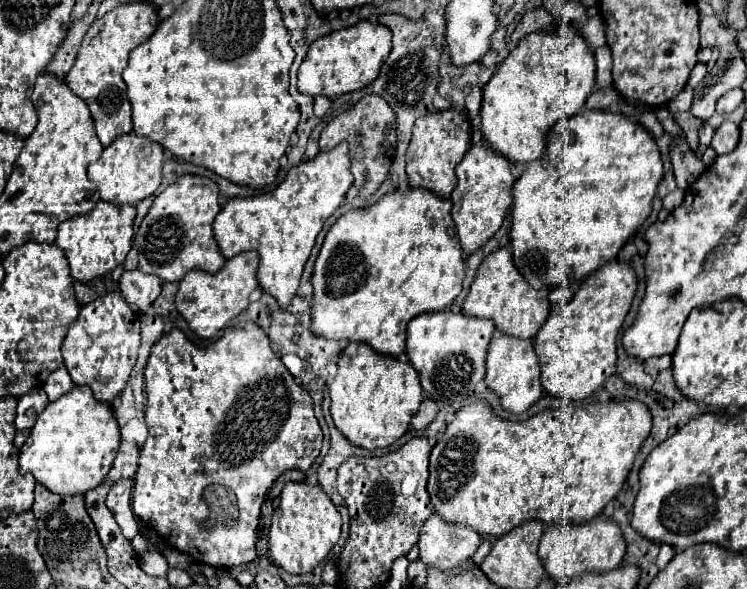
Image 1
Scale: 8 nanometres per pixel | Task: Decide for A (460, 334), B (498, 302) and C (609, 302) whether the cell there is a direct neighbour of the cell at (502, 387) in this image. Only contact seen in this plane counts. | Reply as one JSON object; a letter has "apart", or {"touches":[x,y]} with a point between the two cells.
{"A":{"touches":[490,342]},"B":{"touches":[513,336]},"C":{"touches":[538,363]}}

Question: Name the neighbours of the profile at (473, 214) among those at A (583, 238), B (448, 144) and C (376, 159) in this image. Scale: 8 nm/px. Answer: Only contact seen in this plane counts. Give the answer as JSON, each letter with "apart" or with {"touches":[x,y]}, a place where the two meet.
{"A":{"touches":[511,193]},"B":{"touches":[455,171]},"C":"apart"}

